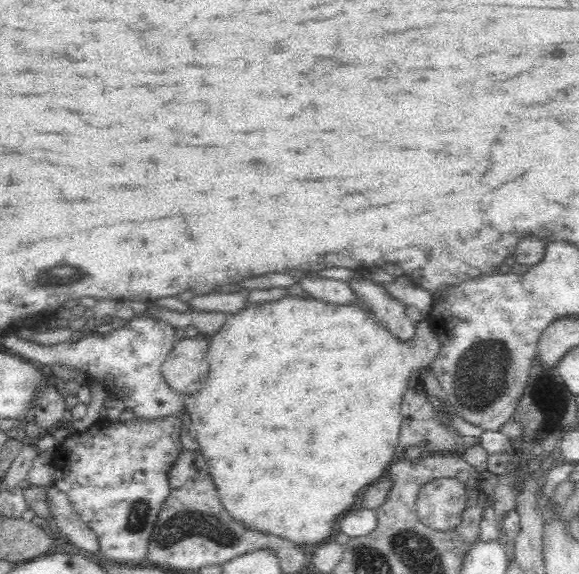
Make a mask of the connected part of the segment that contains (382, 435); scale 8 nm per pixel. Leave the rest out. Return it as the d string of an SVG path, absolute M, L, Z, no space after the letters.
M290 296L277 301L255 303L246 310L229 314L226 322L208 337L208 341L209 375L204 384L189 395L190 406L192 402L196 406L188 408L190 417L188 430L197 440L199 450L204 455L219 500L234 523L254 533L286 539L310 551L332 541L338 520L357 508L366 488L385 478L396 462L396 448L401 444L402 394L404 388L417 380L418 374L429 367L433 358L440 354L442 343L438 335L433 331L429 321L424 318L417 323L417 333L413 341L402 342L358 308L329 305L312 297L303 299Z

